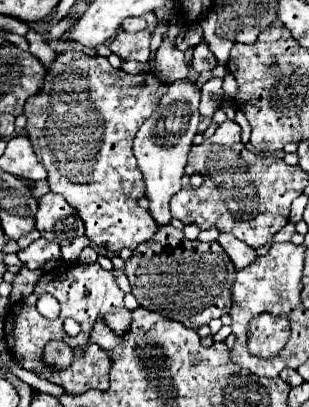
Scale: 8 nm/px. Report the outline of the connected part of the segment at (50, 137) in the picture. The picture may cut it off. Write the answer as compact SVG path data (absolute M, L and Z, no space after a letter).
M69 51L55 57L47 69L43 89L39 89L35 97L27 99L23 111L27 117L27 135L35 147L37 159L47 169L51 191L61 193L67 203L77 209L85 223L85 235L91 239L91 243L105 247L111 253L117 253L121 247L135 249L139 243L149 241L159 229L149 209L139 207L139 199L145 197L145 193L143 173L139 173L133 155L133 137L141 123L157 109L163 93L167 93L167 83L157 79L151 71L129 75L121 69L115 69L107 57L91 57L85 53Z

